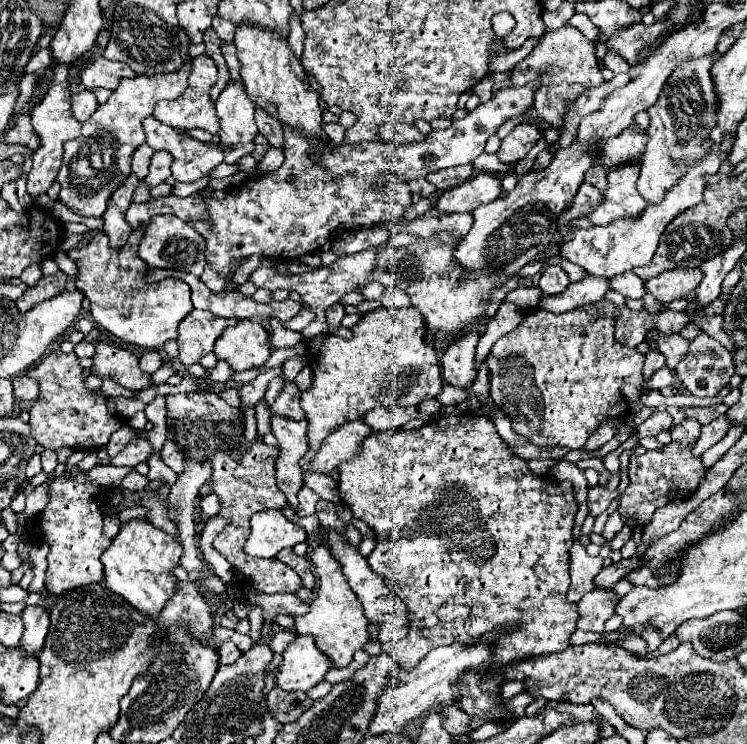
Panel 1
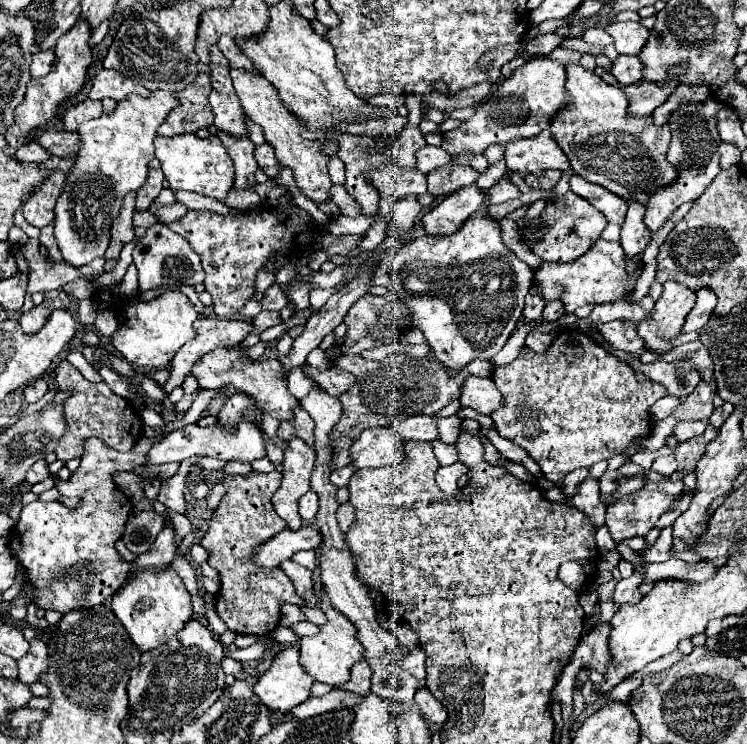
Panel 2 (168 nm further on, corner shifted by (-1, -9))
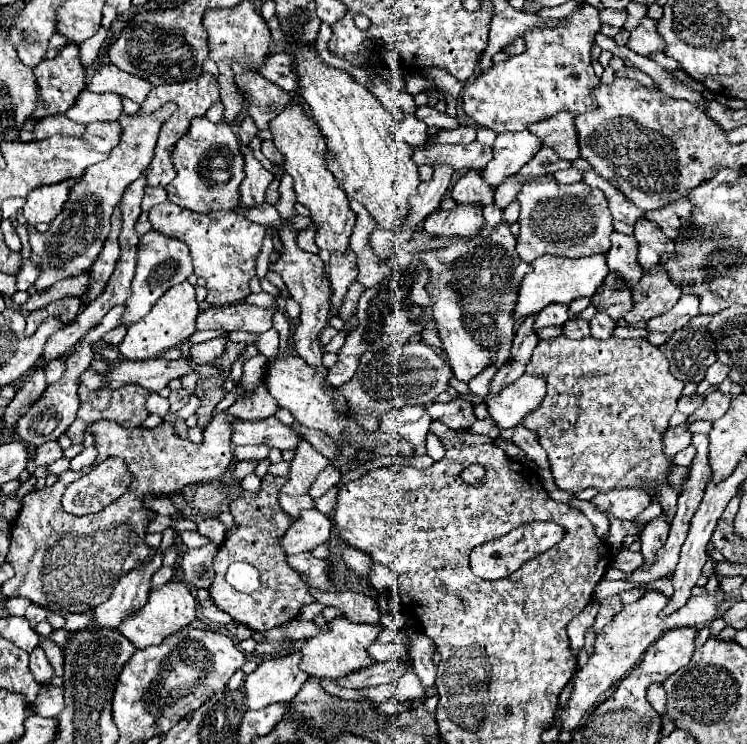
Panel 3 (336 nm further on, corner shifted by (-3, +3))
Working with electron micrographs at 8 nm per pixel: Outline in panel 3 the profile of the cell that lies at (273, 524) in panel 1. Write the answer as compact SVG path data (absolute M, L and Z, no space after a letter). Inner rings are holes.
M317 508L303 510L289 530L281 538L281 546L287 554L309 552L319 544L325 544L331 534L331 522Z

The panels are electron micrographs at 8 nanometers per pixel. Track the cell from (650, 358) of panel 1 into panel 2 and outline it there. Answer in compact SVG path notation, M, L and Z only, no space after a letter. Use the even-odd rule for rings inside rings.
M665 282L663 292L655 302L653 312L641 324L637 324L637 334L653 350L671 350L669 340L681 334L685 316L695 306L695 292L677 282Z

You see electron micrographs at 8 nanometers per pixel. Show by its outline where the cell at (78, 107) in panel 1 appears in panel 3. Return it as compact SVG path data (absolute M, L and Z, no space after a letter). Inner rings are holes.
M83 90L77 98L77 102L65 112L73 122L87 124L87 122L113 122L123 112L121 98L113 92L95 94L89 90Z

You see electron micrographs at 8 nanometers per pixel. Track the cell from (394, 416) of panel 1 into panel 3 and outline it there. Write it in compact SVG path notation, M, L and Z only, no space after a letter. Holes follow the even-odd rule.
M455 398L455 400L447 402L447 404L433 402L433 404L427 406L427 412L429 412L431 420L443 422L451 430L467 430L477 420L475 414L473 414L471 402L467 402L463 398Z

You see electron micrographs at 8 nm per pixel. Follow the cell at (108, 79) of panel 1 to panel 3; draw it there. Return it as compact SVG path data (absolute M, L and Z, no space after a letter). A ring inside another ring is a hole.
M113 64L101 66L95 72L95 76L91 78L91 82L87 84L87 90L91 90L91 92L115 92L115 94L131 98L137 104L143 104L143 100L147 98L151 88L153 86L147 80L127 74Z

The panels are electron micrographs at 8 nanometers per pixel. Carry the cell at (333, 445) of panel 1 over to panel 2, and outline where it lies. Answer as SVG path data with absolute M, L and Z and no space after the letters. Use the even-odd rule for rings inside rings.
M367 428L351 448L353 466L377 468L405 460L405 440L393 428Z

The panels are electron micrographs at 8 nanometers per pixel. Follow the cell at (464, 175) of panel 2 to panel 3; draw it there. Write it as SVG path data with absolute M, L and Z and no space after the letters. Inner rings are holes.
M471 142L467 146L443 146L443 148L415 148L413 160L417 166L451 166L455 172L467 172L471 168L485 168L491 160L491 148Z

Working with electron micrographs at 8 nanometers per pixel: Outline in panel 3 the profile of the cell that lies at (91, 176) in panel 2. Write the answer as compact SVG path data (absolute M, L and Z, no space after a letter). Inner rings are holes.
M167 102L151 114L123 112L119 118L121 138L119 138L117 146L109 152L109 158L95 166L89 166L85 170L85 174L79 178L79 182L71 188L63 210L51 222L49 232L45 232L45 234L31 232L29 234L31 252L33 252L31 262L41 266L41 276L35 282L35 288L39 292L47 290L57 280L83 274L97 260L99 252L103 250L103 242L109 234L109 228L111 228L113 206L123 198L125 188L133 180L137 180L139 174L151 164L159 128L163 126L163 122L167 118L171 118L171 114L175 110L177 110L177 104Z

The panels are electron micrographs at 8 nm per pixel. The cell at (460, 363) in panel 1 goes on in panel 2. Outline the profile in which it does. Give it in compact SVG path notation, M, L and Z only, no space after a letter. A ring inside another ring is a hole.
M469 376L461 392L461 406L469 406L475 412L491 416L493 410L503 406L503 396L491 378Z

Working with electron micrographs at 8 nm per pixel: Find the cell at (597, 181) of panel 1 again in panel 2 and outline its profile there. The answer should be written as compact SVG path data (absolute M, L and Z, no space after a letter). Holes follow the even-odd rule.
M573 174L569 178L569 188L575 194L583 196L585 200L589 200L595 208L599 208L605 214L605 218L609 220L609 224L617 224L617 226L623 224L623 220L625 220L625 208L627 208L627 202L625 200L621 200L615 194L611 194L603 186L597 186L597 184L587 182L579 174Z

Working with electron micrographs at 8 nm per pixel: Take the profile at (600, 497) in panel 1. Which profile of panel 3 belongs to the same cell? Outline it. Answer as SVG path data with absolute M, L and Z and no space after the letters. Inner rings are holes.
M687 422L677 428L669 428L663 434L663 454L669 458L673 458L677 452L687 448L689 444L691 444L691 434L687 432Z

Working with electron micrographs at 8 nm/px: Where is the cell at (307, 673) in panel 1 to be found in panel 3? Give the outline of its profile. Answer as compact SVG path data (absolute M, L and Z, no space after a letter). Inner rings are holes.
M301 652L265 658L257 670L245 678L245 706L259 710L275 702L293 700L309 678L309 674L299 668L299 660Z

